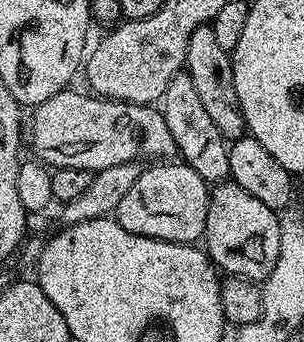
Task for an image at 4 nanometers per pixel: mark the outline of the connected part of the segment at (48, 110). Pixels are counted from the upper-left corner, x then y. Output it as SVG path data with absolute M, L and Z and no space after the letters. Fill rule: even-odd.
M68 88L34 107L31 146L38 161L51 168L68 166L94 172L113 168L113 164L139 162L143 158L163 160L176 153L162 109L151 104L138 106L87 94L78 94L75 88Z

